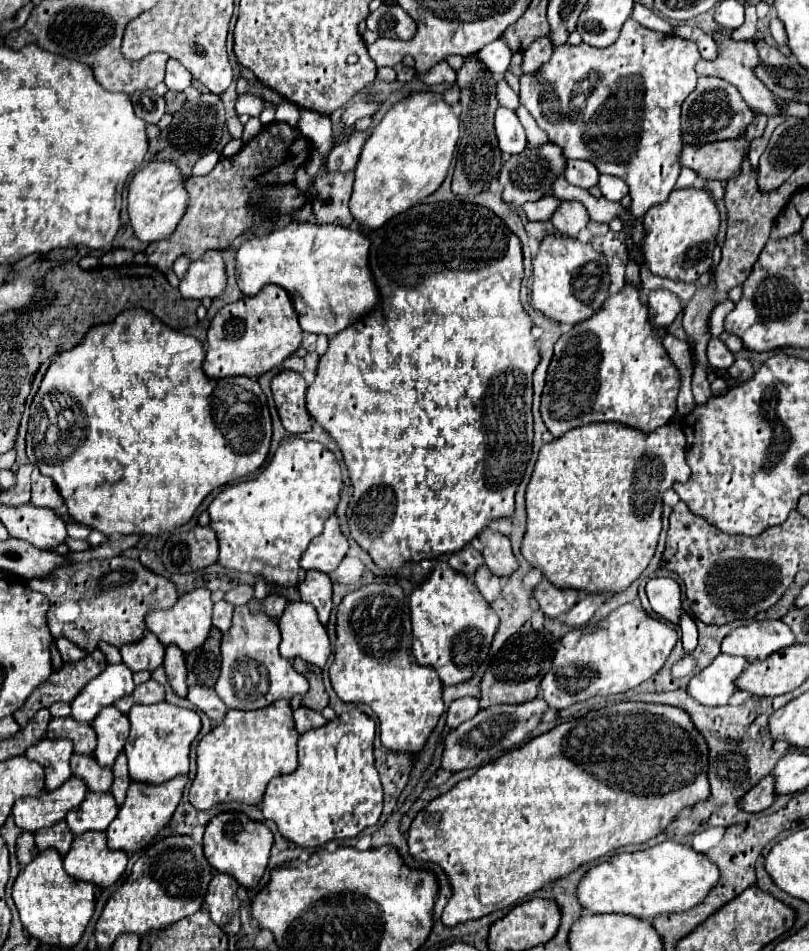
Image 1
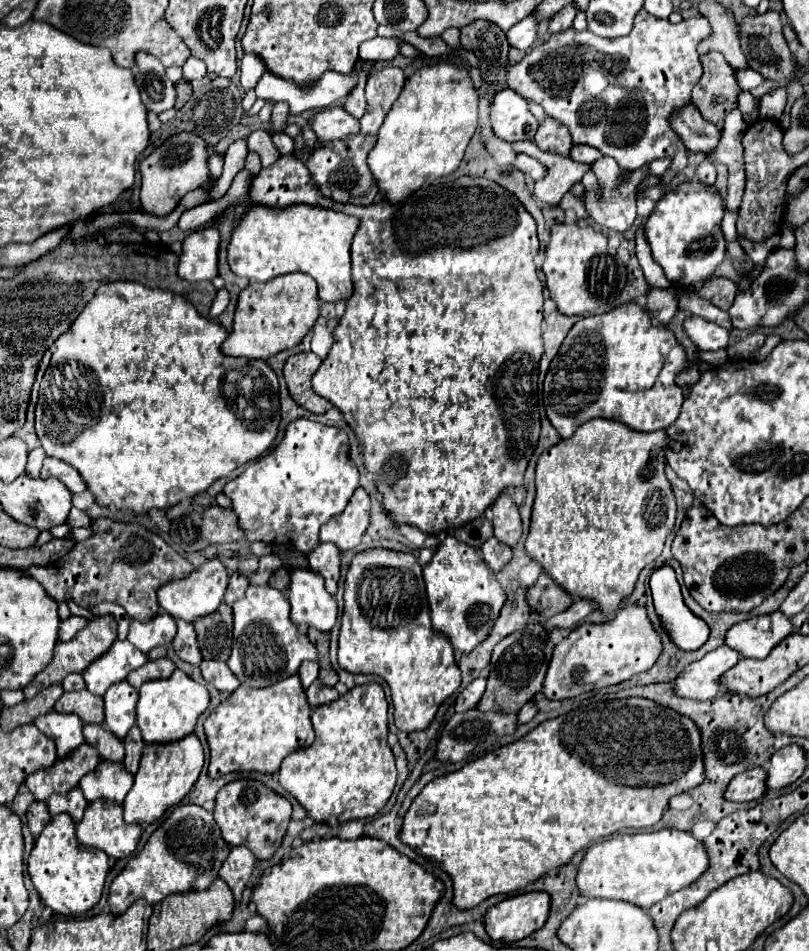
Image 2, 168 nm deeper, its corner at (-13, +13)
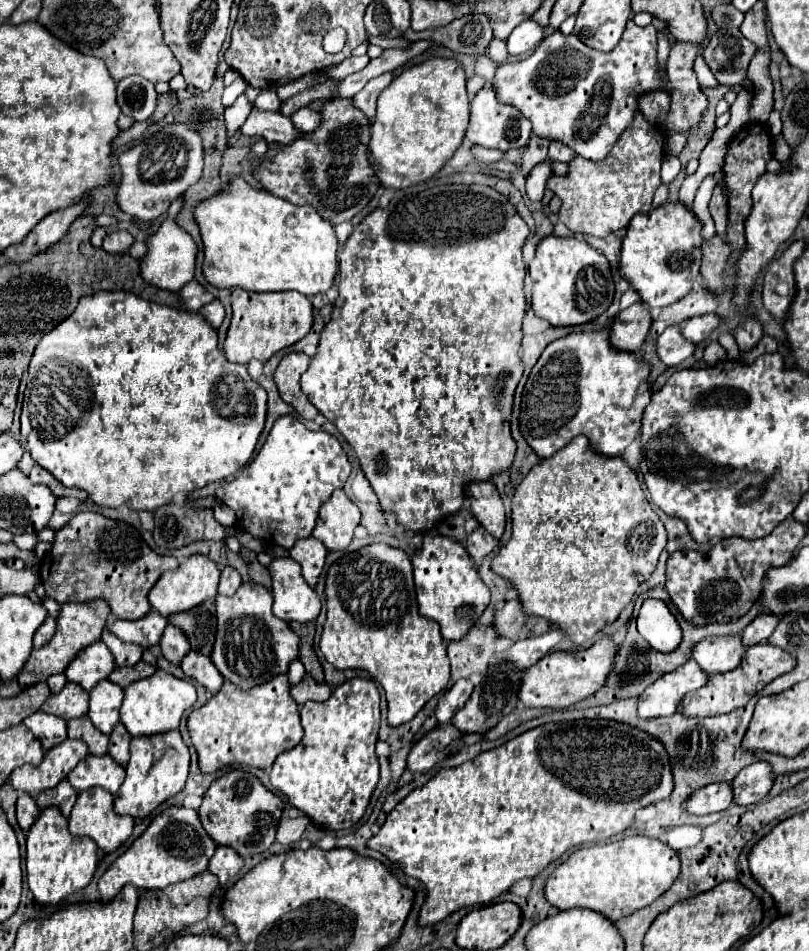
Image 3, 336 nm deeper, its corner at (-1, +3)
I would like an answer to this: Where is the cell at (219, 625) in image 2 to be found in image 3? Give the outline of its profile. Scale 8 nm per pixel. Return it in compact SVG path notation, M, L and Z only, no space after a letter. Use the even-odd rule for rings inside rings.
M214 599L200 603L200 607L192 607L192 611L180 611L180 615L172 615L168 621L186 633L194 651L200 651L202 655L212 653L216 635Z

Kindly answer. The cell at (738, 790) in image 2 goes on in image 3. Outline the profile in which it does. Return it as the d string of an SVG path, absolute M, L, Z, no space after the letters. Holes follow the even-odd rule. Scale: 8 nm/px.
M710 783L708 787L692 793L692 799L684 801L684 811L690 815L708 815L728 809L732 803L730 783Z

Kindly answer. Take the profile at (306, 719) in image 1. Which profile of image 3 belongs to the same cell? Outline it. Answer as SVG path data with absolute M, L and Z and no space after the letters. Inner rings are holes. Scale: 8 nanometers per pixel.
M304 675L304 679L292 687L292 697L298 705L304 705L306 701L326 701L330 697L330 687L326 683L316 683L310 675Z

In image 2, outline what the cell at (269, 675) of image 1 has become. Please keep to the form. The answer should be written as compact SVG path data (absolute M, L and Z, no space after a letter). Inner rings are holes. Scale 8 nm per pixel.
M250 585L246 589L246 595L240 601L236 601L236 605L232 605L232 609L234 609L234 643L232 643L232 655L228 659L228 667L234 673L234 677L238 681L242 681L244 685L254 687L254 689L274 685L276 681L296 675L304 661L318 661L316 647L308 641L306 633L292 625L288 599L278 589L274 589L270 585Z

